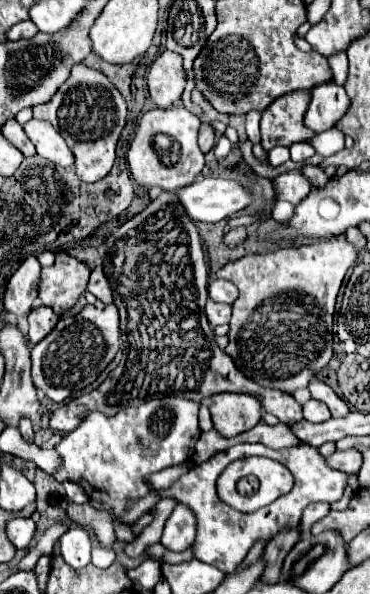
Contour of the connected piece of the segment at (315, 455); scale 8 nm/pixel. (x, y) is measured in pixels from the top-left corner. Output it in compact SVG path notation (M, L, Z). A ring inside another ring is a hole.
M237 444L231 446L225 452L215 454L211 460L191 468L187 474L183 474L171 488L161 490L159 498L173 498L177 500L177 504L183 504L187 508L191 508L191 512L195 514L197 520L197 536L193 542L193 556L205 564L211 564L215 568L219 568L223 574L231 574L247 556L249 548L259 540L271 540L271 536L277 534L277 530L281 528L295 528L301 520L301 514L305 510L307 504L311 502L335 502L343 496L343 488L347 486L347 474L345 472L335 472L325 464L325 458L313 448L313 446L297 446L297 448L283 448L283 450L271 450L263 444ZM247 456L265 456L271 460L277 460L281 464L285 464L293 478L295 478L295 486L289 494L277 498L275 502L271 502L269 506L263 506L255 512L235 512L231 506L227 506L219 496L217 496L217 488L215 482L219 478L219 474L233 462L239 458L247 458Z

